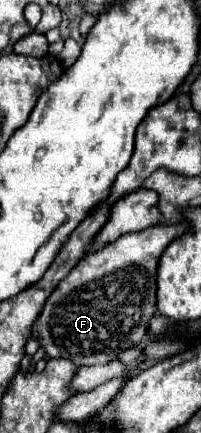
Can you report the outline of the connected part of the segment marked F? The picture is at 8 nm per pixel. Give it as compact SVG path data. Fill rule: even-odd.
M185 224L177 226L151 226L139 234L125 234L119 240L107 244L103 250L97 250L85 256L67 278L59 282L59 286L49 296L43 312L33 324L33 334L43 344L45 352L51 358L69 358L77 366L93 366L93 364L107 364L117 360L117 352L131 348L131 344L139 344L145 340L147 324L155 314L155 276L157 276L157 262L163 254L165 246L185 232Z

